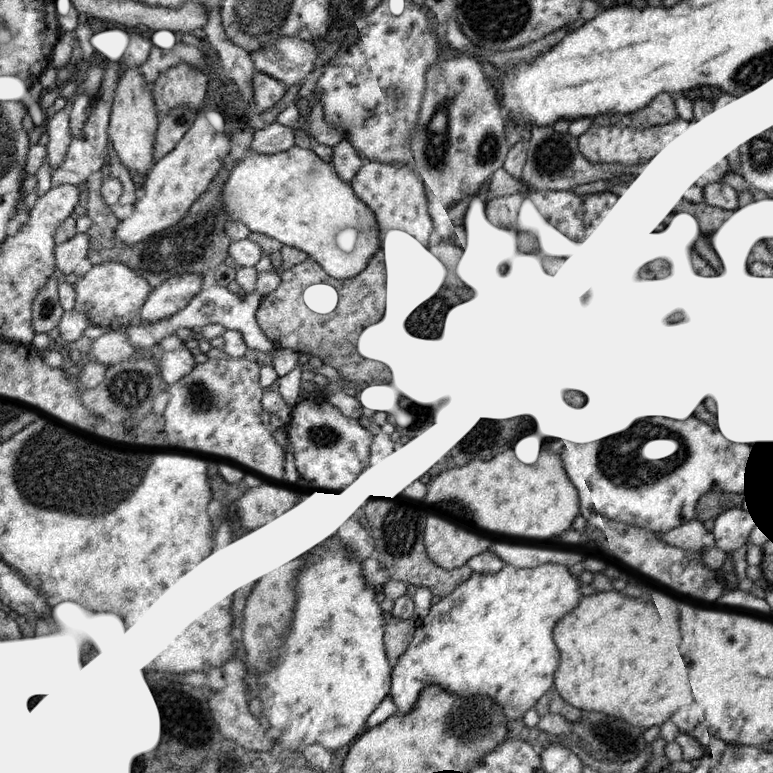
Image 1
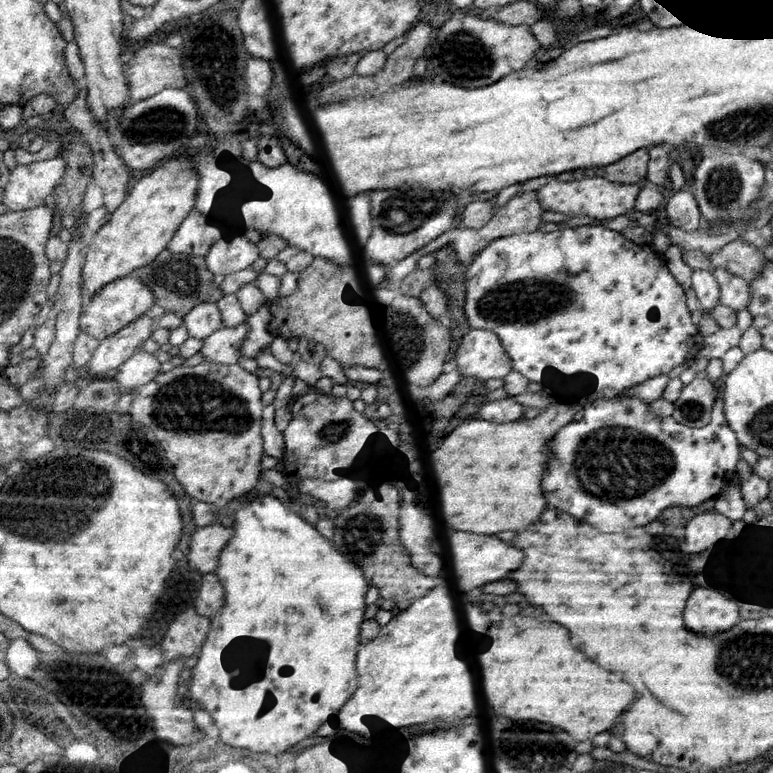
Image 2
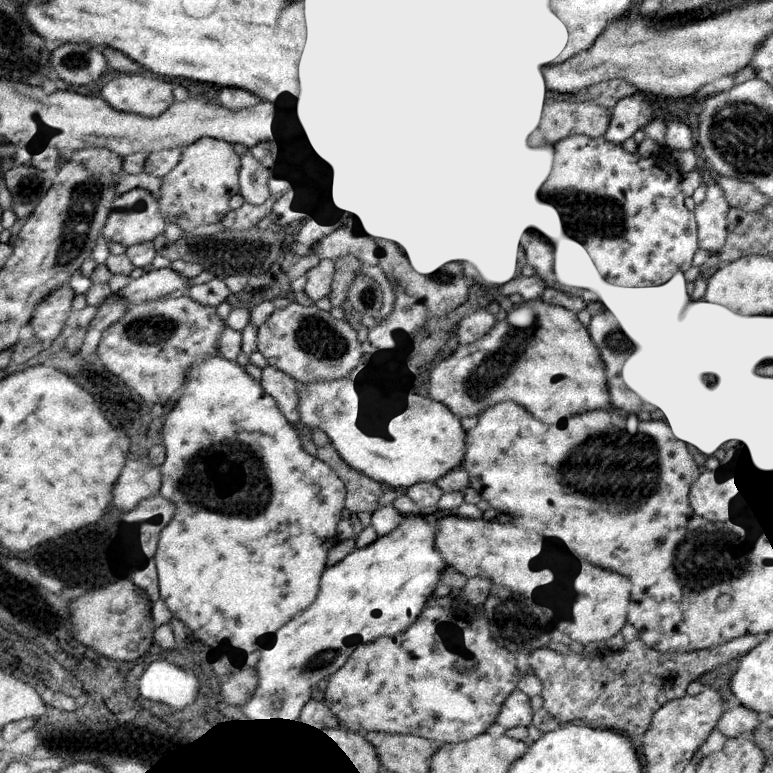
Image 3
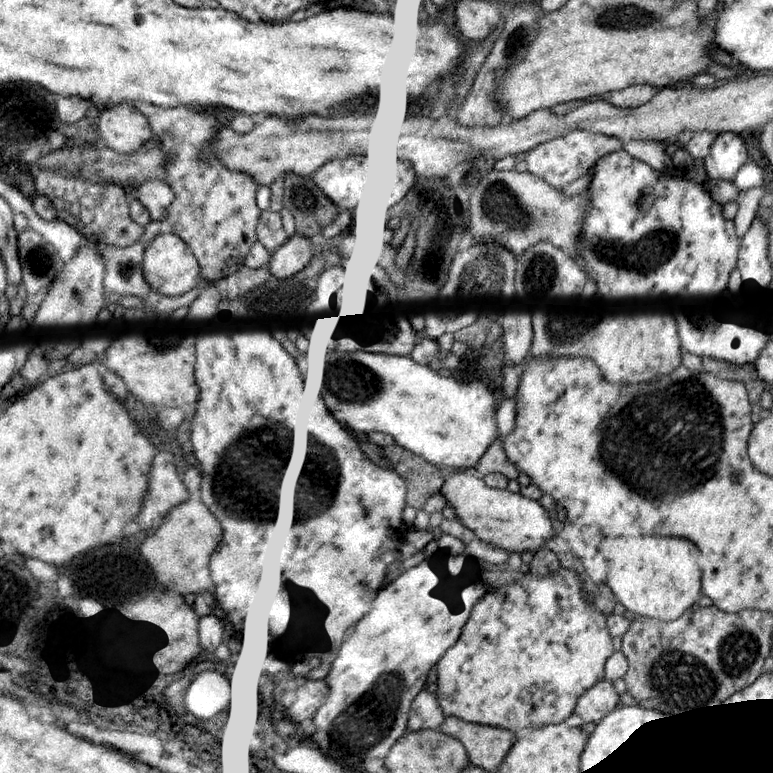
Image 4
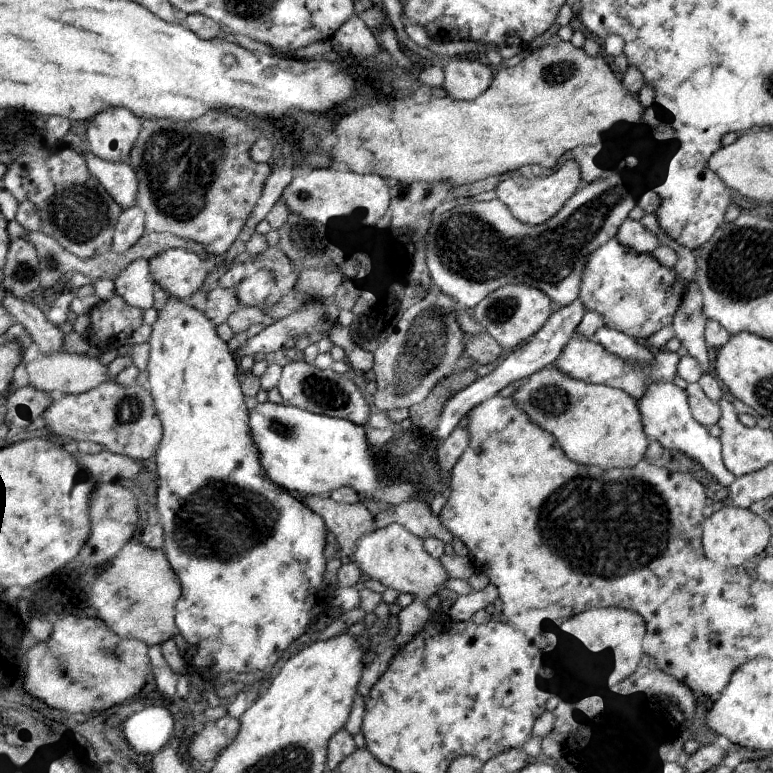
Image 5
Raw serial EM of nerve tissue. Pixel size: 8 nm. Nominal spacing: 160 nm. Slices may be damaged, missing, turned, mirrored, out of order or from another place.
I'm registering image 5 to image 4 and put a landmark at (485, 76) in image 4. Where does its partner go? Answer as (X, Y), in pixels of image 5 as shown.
(475, 117)

